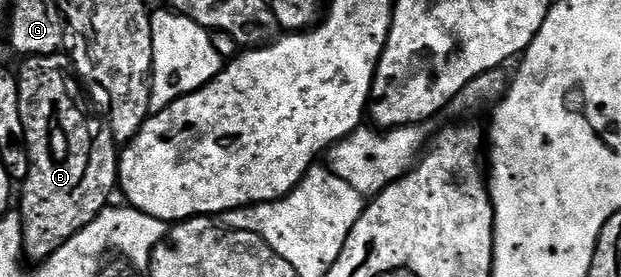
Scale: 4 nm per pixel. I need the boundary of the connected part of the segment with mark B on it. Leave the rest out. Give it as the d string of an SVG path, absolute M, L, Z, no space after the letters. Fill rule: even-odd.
M67 54L33 55L21 63L24 64L18 67L18 105L28 142L30 169L22 181L24 188L18 191L18 214L24 234L23 258L43 261L109 206L111 199L108 198L118 187L118 144L107 122L84 108L74 64Z

